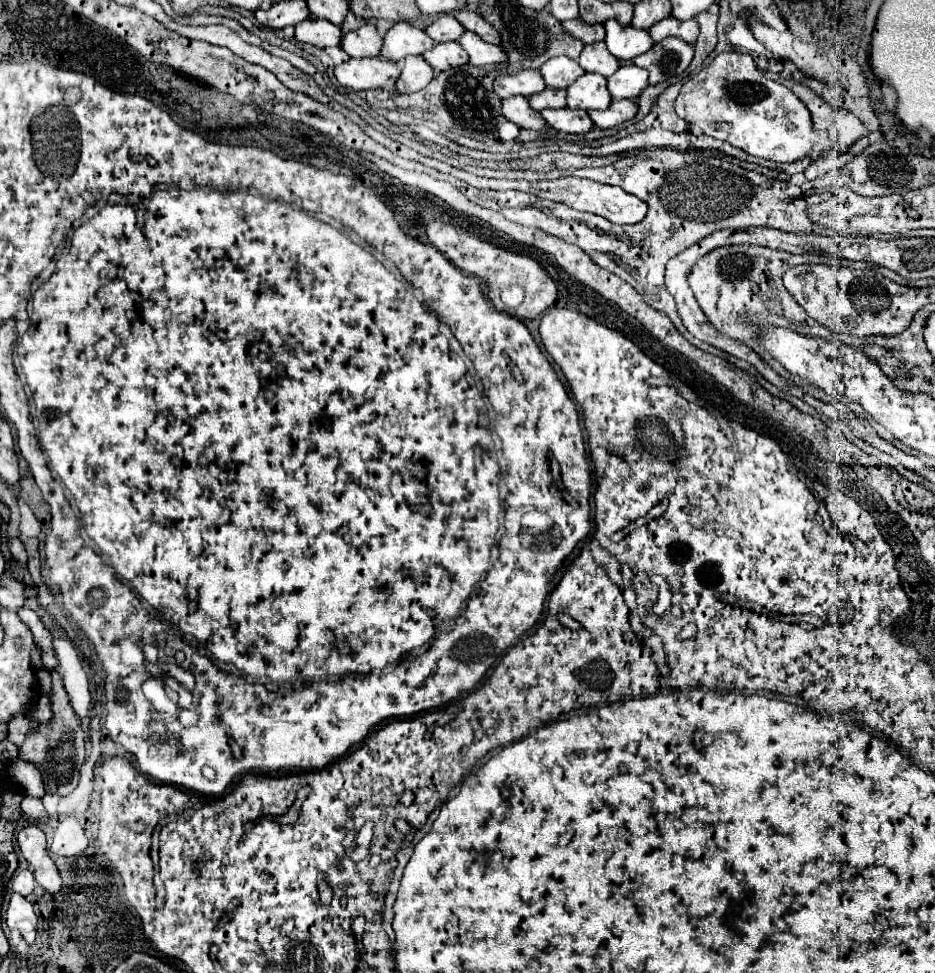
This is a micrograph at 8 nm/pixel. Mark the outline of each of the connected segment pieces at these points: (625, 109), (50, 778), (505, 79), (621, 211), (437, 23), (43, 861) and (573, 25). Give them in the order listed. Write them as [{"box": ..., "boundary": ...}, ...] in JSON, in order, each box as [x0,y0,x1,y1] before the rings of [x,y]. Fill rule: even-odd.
[{"box":[587,99,637,129],"boundary":[[[619,99],[619,101],[611,101],[611,105],[603,111],[587,111],[587,113],[595,127],[611,129],[611,127],[631,121],[637,113],[637,103],[631,99]]]},{"box":[19,669,85,795],"boundary":[[[51,669],[51,681],[53,687],[49,693],[49,701],[51,701],[53,719],[45,725],[39,725],[39,729],[25,739],[25,743],[19,749],[19,759],[33,763],[41,771],[47,793],[67,795],[77,787],[79,781],[79,767],[85,759],[85,733],[81,729],[79,717],[75,715],[69,703],[69,695],[63,687],[63,679],[59,677],[57,669]]]},{"box":[493,71,545,99],"boundary":[[[521,71],[515,75],[497,77],[493,83],[493,89],[501,99],[507,99],[511,95],[529,97],[529,95],[543,91],[545,83],[543,83],[543,77],[539,75],[539,71]]]},{"box":[387,143,647,225],"boundary":[[[391,143],[387,147],[395,147],[393,151],[399,153],[401,157],[407,157],[407,159],[413,159],[413,161],[419,161],[427,167],[433,167],[437,171],[443,171],[443,173],[449,173],[449,175],[455,175],[463,181],[467,181],[469,185],[477,187],[477,189],[497,189],[497,191],[507,191],[507,189],[517,189],[517,191],[523,191],[523,193],[531,193],[531,195],[537,195],[541,199],[549,199],[549,201],[557,201],[557,203],[565,203],[567,207],[573,207],[577,211],[585,211],[585,213],[595,213],[595,215],[601,215],[605,219],[609,219],[611,223],[617,223],[617,225],[633,225],[633,223],[639,223],[643,221],[645,213],[647,213],[647,203],[641,201],[639,197],[631,195],[631,193],[625,193],[621,187],[611,187],[611,185],[601,185],[601,183],[595,183],[595,181],[587,181],[587,179],[577,179],[577,177],[559,177],[559,179],[553,179],[553,181],[521,181],[521,179],[485,179],[485,177],[477,177],[473,173],[467,173],[467,171],[461,171],[461,169],[455,169],[443,161],[437,161],[437,159],[431,159],[431,157],[425,157],[413,149],[407,149],[403,145],[397,147],[397,143]]]},{"box":[425,15,465,43],"boundary":[[[439,15],[439,17],[425,29],[425,33],[427,33],[433,41],[437,41],[437,43],[441,43],[441,41],[457,41],[463,31],[465,31],[465,29],[461,29],[461,25],[457,23],[457,19],[455,19],[453,15]]]},{"box":[17,825,61,893],"boundary":[[[29,825],[27,829],[21,829],[17,835],[19,849],[23,857],[27,859],[37,883],[47,891],[47,893],[57,893],[61,889],[61,877],[59,871],[53,863],[53,859],[47,855],[45,847],[45,833],[37,829],[35,825]]]},{"box":[561,19,605,43],"boundary":[[[579,19],[565,21],[561,25],[563,25],[565,31],[569,31],[569,35],[577,37],[583,43],[597,43],[597,41],[603,41],[605,39],[603,25],[587,25],[587,23],[581,23]]]}]

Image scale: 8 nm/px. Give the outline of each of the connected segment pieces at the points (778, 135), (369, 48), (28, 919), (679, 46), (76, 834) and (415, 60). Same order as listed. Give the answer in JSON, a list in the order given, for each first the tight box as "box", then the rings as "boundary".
[{"box":[673,53,817,163],"boundary":[[[717,53],[697,77],[681,87],[673,109],[681,119],[697,125],[705,135],[777,163],[803,159],[817,143],[817,131],[813,129],[807,107],[791,89],[767,79],[753,57],[745,53]]]},{"box":[341,23,381,57],"boundary":[[[365,23],[357,31],[341,35],[341,49],[349,57],[377,57],[381,51],[381,35],[373,23]]]},{"box":[5,893,37,945],"boundary":[[[19,893],[11,895],[7,913],[5,913],[5,921],[9,929],[17,929],[23,939],[31,945],[35,941],[35,933],[37,933],[37,915],[33,911],[33,905]]]},{"box":[633,37,693,85],"boundary":[[[677,37],[659,41],[647,53],[633,59],[633,63],[637,67],[643,67],[649,71],[651,85],[669,81],[669,79],[681,75],[689,67],[691,61],[693,61],[693,45],[689,45]]]},{"box":[49,819,89,857],"boundary":[[[65,819],[55,829],[49,851],[51,851],[51,855],[57,855],[57,857],[81,855],[85,851],[87,843],[89,843],[89,839],[87,839],[83,827],[75,819]]]},{"box":[395,55,433,93],"boundary":[[[407,55],[401,61],[401,75],[395,83],[399,93],[421,91],[433,79],[433,67],[421,55]]]}]

